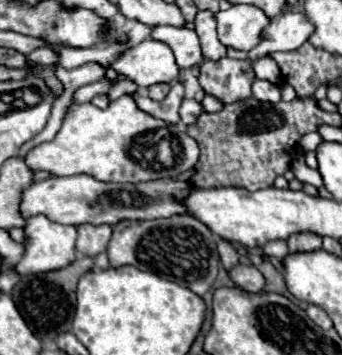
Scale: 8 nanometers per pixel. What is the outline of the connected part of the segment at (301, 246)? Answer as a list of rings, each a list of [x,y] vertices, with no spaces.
[[[292,235],[288,239],[290,253],[310,253],[322,249],[322,237],[320,235]]]

